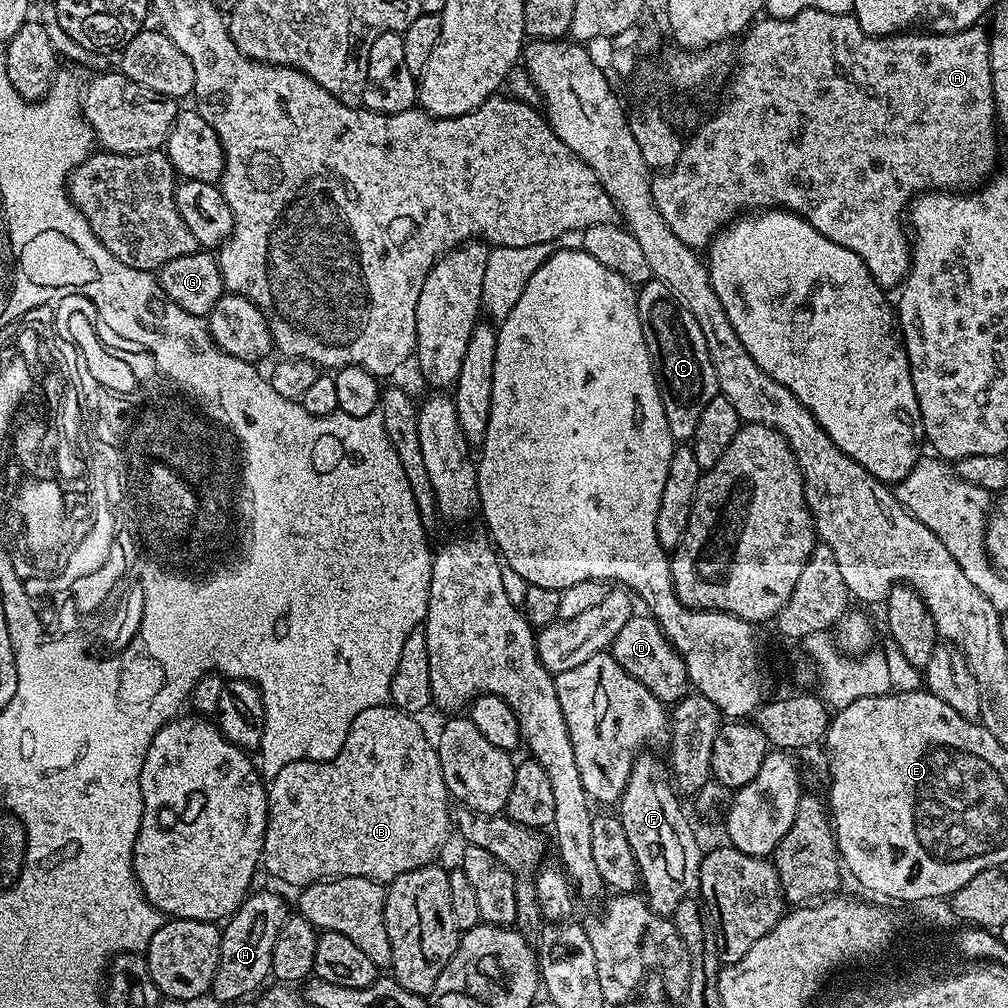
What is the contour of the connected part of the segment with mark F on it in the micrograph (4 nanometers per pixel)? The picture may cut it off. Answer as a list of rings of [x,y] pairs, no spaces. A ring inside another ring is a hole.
[[[640,754],[618,801],[622,830],[626,830],[630,850],[634,850],[634,858],[640,867],[643,899],[659,916],[667,917],[671,917],[678,904],[700,887],[702,847],[694,837],[688,836],[692,832],[692,824],[680,809],[676,796],[678,792],[665,763],[663,766],[656,754]],[[680,836],[688,836],[684,844]]]

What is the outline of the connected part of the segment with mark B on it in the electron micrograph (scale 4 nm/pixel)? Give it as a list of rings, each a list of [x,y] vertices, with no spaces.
[[[391,703],[370,706],[370,710],[362,710],[358,718],[350,726],[350,734],[346,734],[346,742],[342,750],[329,760],[299,760],[290,762],[290,766],[282,766],[278,774],[270,781],[268,788],[268,825],[264,831],[264,850],[262,853],[263,871],[277,876],[284,884],[296,884],[295,886],[307,886],[337,876],[357,876],[358,878],[370,878],[377,880],[379,884],[387,885],[398,874],[406,874],[415,868],[423,868],[425,864],[433,863],[448,836],[448,827],[454,824],[454,816],[448,813],[450,797],[448,787],[442,774],[440,759],[436,753],[436,745],[426,733],[420,729],[420,724],[415,715],[402,711],[401,708]]]

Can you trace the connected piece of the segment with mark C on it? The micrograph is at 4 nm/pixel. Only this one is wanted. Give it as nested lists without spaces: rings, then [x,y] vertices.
[[[653,278],[647,284],[639,285],[636,309],[648,357],[656,372],[662,410],[666,414],[670,434],[673,441],[691,441],[694,430],[698,430],[698,418],[702,418],[702,410],[706,410],[706,402],[718,395],[714,366],[706,350],[706,338],[702,338],[702,330],[698,330],[694,314],[680,305],[675,294],[661,280]]]

